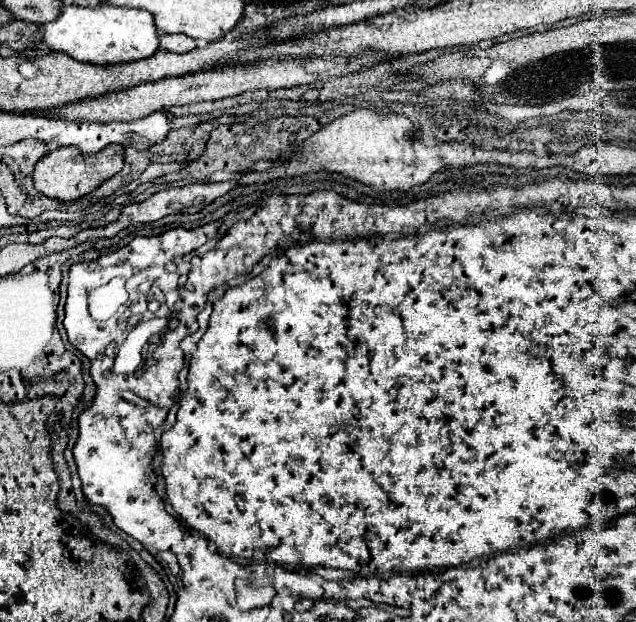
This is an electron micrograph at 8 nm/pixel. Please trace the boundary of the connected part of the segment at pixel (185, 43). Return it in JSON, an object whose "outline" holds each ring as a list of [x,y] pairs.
{"outline":[[[163,34],[161,36],[161,48],[169,52],[189,52],[197,46],[195,40],[185,38],[183,34]]]}

